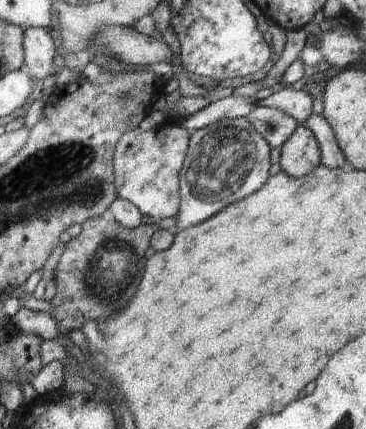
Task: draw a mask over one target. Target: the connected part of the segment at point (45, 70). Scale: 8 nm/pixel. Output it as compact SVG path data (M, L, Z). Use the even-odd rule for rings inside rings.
M29 28L23 31L24 65L29 67L31 77L42 83L59 68L56 58L58 44L56 36L47 33L45 28Z

